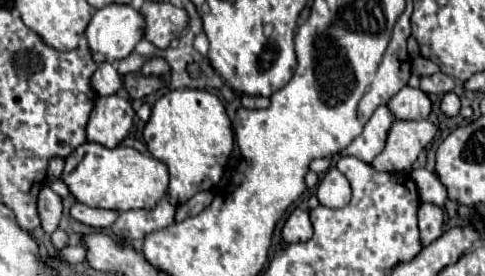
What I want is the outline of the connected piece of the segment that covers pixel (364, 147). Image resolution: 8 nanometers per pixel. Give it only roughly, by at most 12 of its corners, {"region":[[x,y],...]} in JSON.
{"region":[[377,107],[363,133],[341,151],[371,163],[385,147],[391,111]]}

